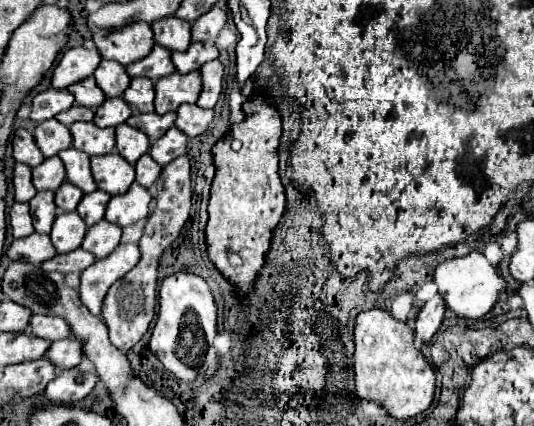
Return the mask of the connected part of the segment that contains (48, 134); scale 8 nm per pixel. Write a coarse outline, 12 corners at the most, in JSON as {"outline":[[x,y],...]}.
{"outline":[[57,119],[35,127],[45,157],[71,147],[71,133]]}

